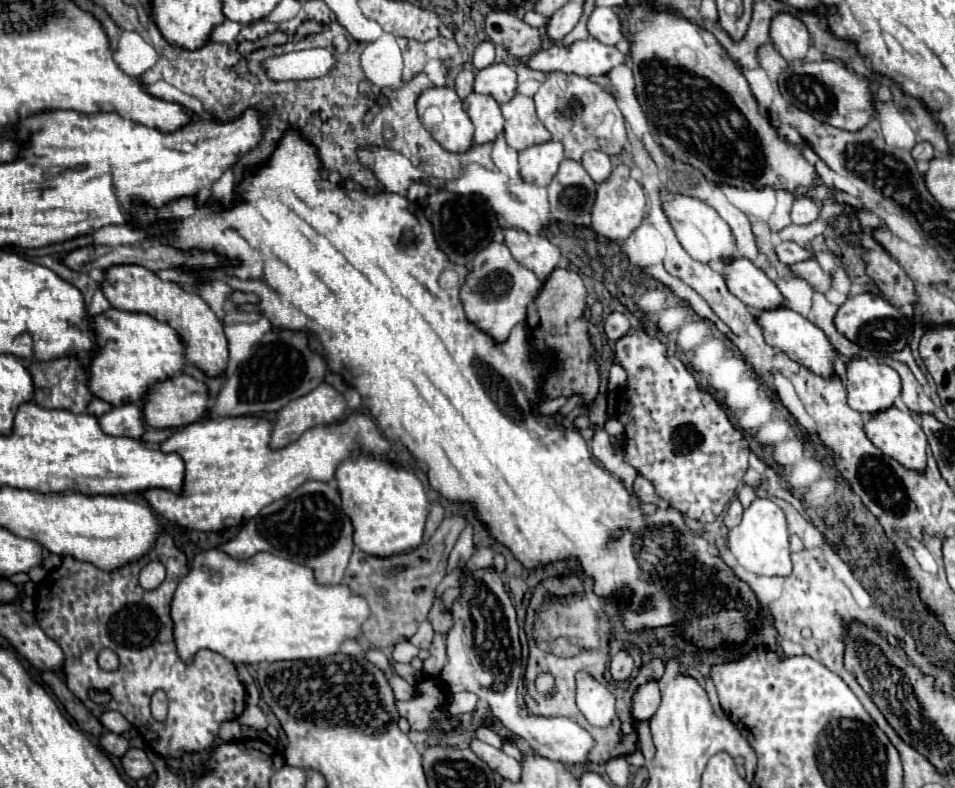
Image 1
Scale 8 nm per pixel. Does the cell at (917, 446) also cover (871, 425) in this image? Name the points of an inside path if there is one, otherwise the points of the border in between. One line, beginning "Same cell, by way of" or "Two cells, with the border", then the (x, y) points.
Same cell, by way of (916, 442), (898, 443)

